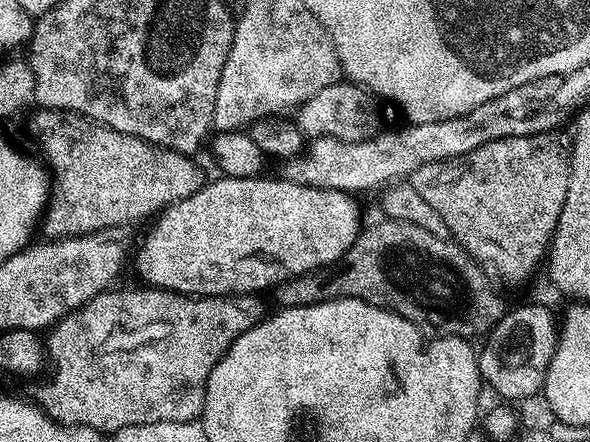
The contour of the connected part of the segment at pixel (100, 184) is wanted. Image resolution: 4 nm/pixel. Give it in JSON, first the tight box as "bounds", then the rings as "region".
{"bounds":[28,107,206,238],"region":[[[37,107],[36,113],[32,116],[32,121],[29,122],[28,128],[32,131],[34,139],[40,143],[40,148],[44,151],[43,159],[46,161],[47,167],[50,169],[50,199],[46,205],[46,211],[42,217],[42,232],[44,228],[45,237],[48,238],[67,238],[69,236],[91,236],[93,234],[107,233],[107,228],[116,228],[119,224],[132,224],[135,220],[144,220],[147,216],[155,217],[157,214],[164,211],[170,204],[176,204],[179,200],[190,198],[194,193],[203,188],[206,183],[204,172],[198,165],[192,161],[191,155],[174,152],[170,148],[162,148],[150,142],[146,142],[137,136],[130,134],[122,134],[118,130],[108,128],[104,124],[98,124],[94,120],[88,119],[87,116],[82,116],[78,112],[65,112],[54,108]]]}

